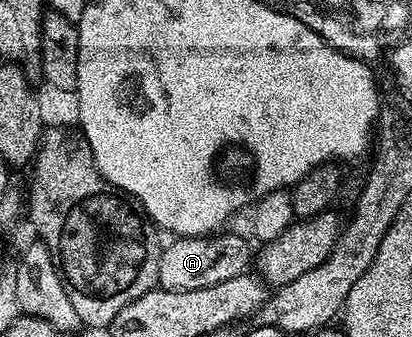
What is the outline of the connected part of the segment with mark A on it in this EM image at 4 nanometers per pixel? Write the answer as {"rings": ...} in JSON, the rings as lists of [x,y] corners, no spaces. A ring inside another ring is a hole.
{"rings":[[[210,235],[207,237],[177,237],[170,245],[166,244],[161,251],[161,263],[157,276],[160,288],[174,289],[175,291],[191,291],[203,287],[215,287],[215,283],[223,283],[232,277],[246,272],[251,265],[249,245],[241,237],[221,237],[225,235]]]}

